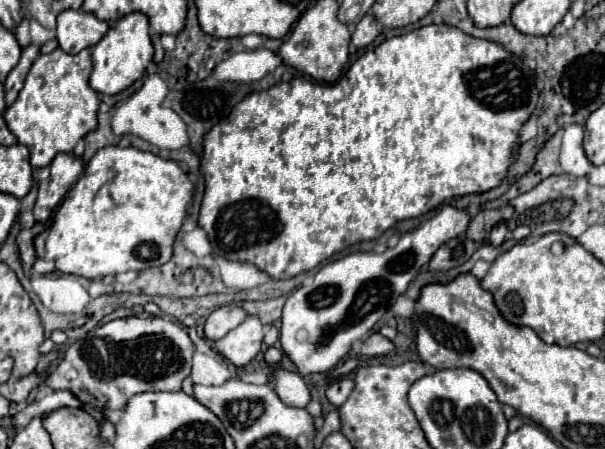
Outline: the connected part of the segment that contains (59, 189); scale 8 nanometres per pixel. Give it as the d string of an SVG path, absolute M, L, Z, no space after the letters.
M57 153L49 165L51 175L39 183L39 197L33 209L37 221L47 221L67 191L83 173L83 161L73 153Z

